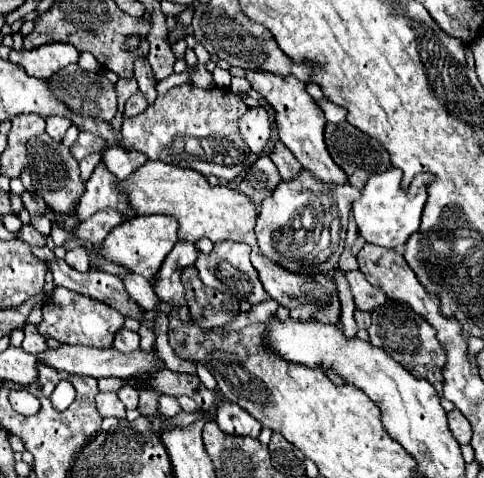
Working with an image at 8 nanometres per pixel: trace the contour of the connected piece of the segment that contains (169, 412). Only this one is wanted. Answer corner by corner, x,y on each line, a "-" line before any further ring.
162,395
158,399
158,405
160,405
160,413
166,415
166,417
176,417
182,413
182,407
178,405
176,397
168,397
168,395

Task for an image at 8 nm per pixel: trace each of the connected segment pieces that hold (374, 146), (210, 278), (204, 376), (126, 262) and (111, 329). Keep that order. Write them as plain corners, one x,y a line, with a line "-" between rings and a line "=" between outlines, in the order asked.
342,121
342,123
328,123
326,131
324,131
324,141
326,141
326,149
330,151
330,157
346,173
348,181
356,189
362,189
372,173
382,173
382,171
386,171
390,167
388,153
382,149
382,145
376,139
368,137
364,131
348,125
346,121
=
222,241
220,243
220,259
210,253
210,255
198,255
198,261
196,261
196,269
200,271
200,279
204,285
208,287
214,287
226,295
238,295
240,301
248,301
250,305
258,305
268,297
268,293
264,291
260,279
258,279
258,273
256,269
252,267
250,263
250,251
248,251
248,245
246,243
234,243
234,241
=
201,363
196,364
197,375
202,381
202,383
211,391
218,392
217,383
211,373
202,365
=
144,215
144,217
134,217
128,223
122,223
110,231
102,245
102,257
106,261
118,263
132,273
144,275
148,281
160,271
162,261
166,255
172,251
174,243
178,241
178,223
170,215
=
54,287
52,291
52,303
48,307
42,307
44,319
36,325
38,333
44,339
58,339
60,343
68,345
88,345
88,347
110,347
112,339
118,329
124,325
124,315
116,309
108,307
102,301
96,301
92,297
84,297
76,291
68,291
66,287

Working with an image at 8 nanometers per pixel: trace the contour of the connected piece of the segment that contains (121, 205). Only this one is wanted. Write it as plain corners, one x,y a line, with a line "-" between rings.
100,161
92,173
92,177
86,183
86,191
80,199
80,205
76,209
78,219
88,219
92,217
96,211
114,207
118,211
122,211
124,215
132,217
134,211
132,207
128,207
128,203
124,203
124,199
120,199
120,191
116,191
116,183
120,183
116,179
116,175
112,175
106,165

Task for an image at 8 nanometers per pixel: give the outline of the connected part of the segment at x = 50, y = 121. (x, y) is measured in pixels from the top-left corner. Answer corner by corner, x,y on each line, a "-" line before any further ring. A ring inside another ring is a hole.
46,117
46,133
56,139
56,141
62,141
64,133
70,129
72,121
70,119
64,119
64,117

